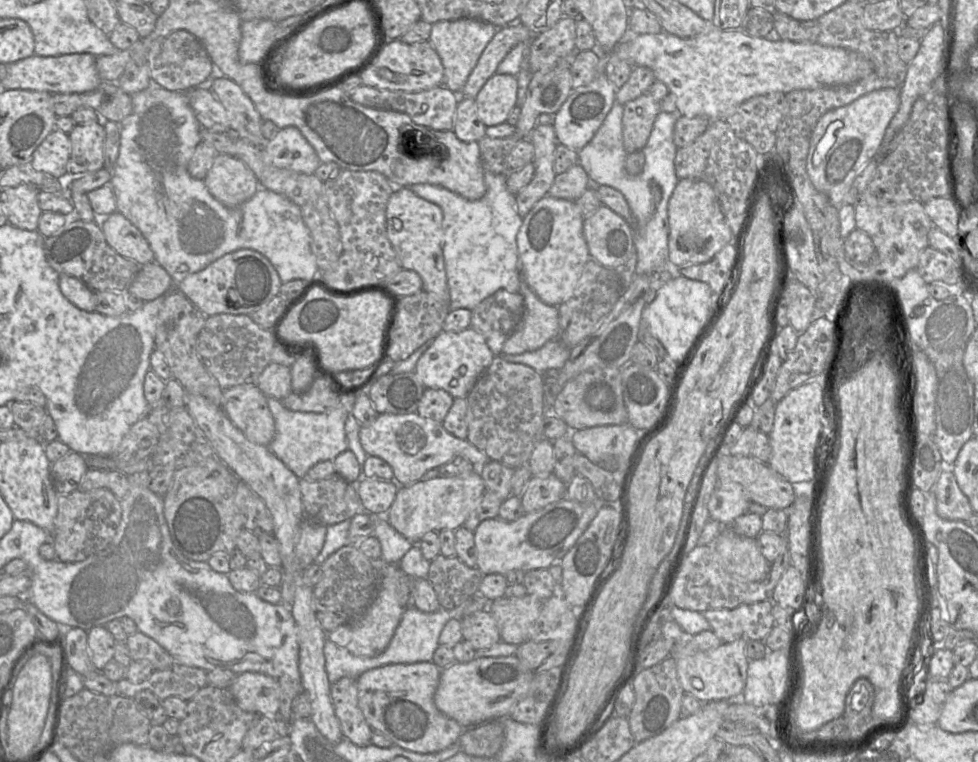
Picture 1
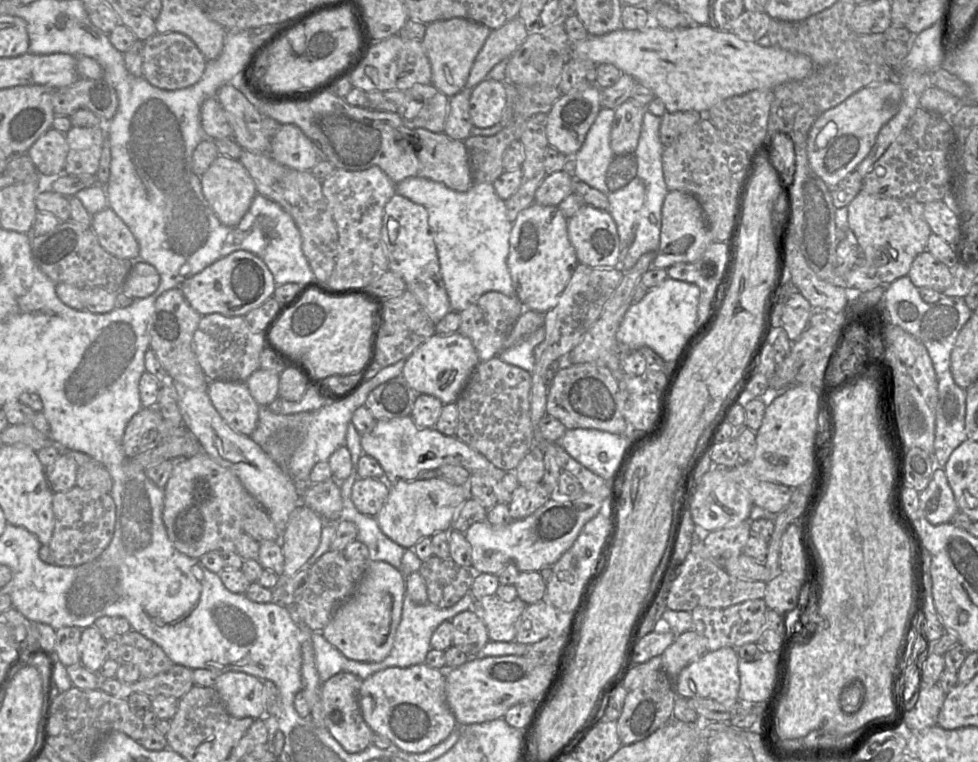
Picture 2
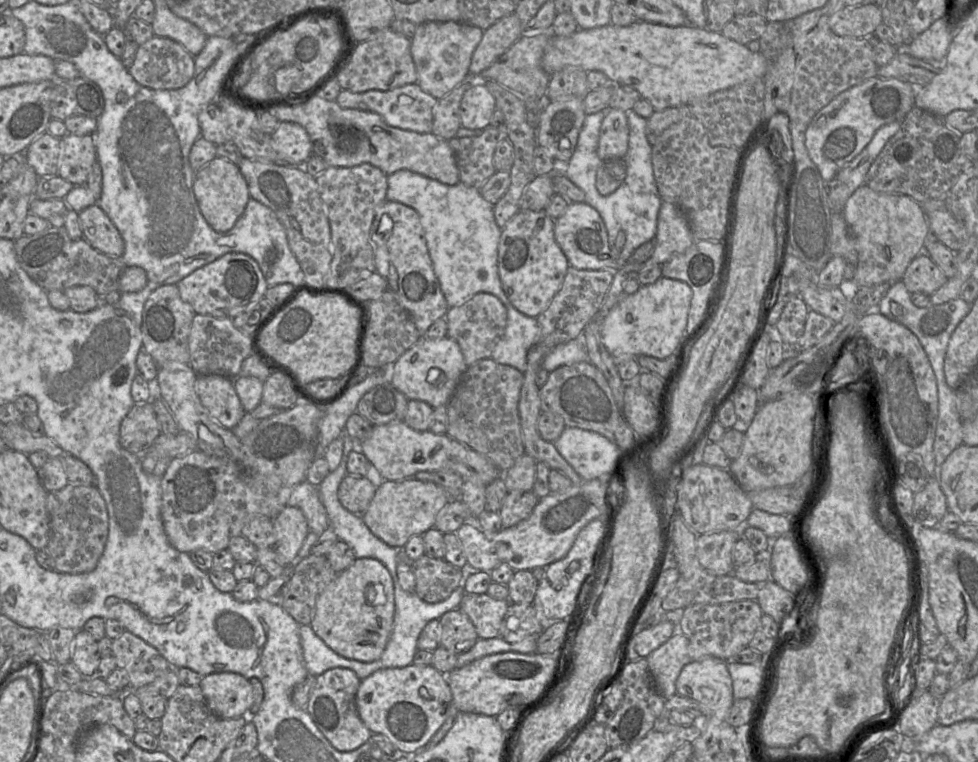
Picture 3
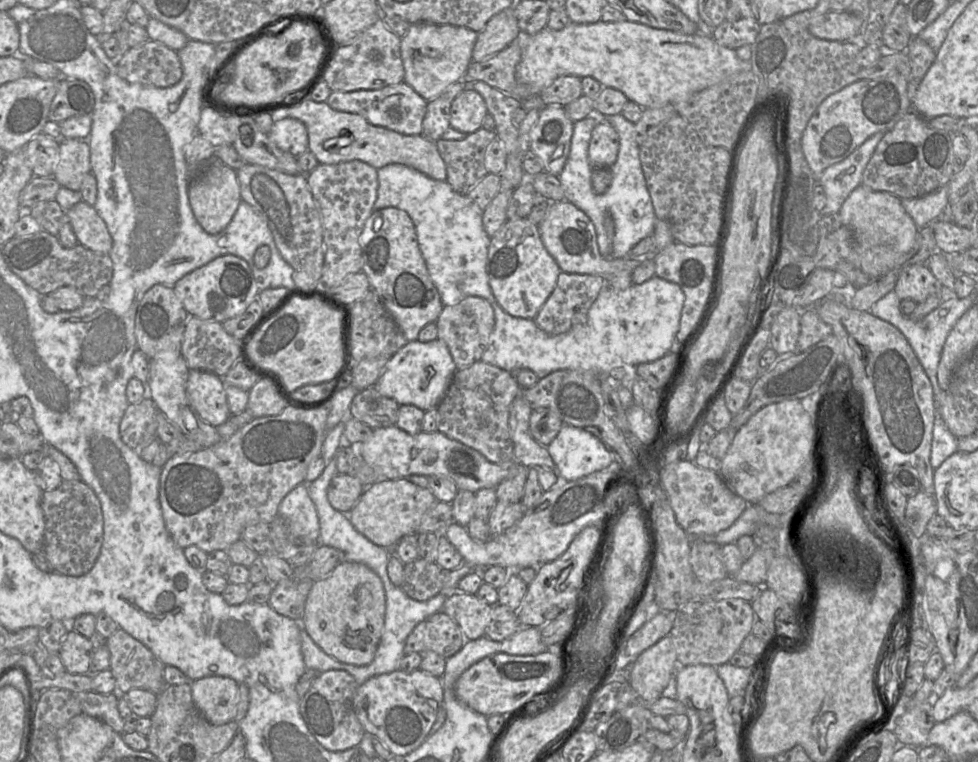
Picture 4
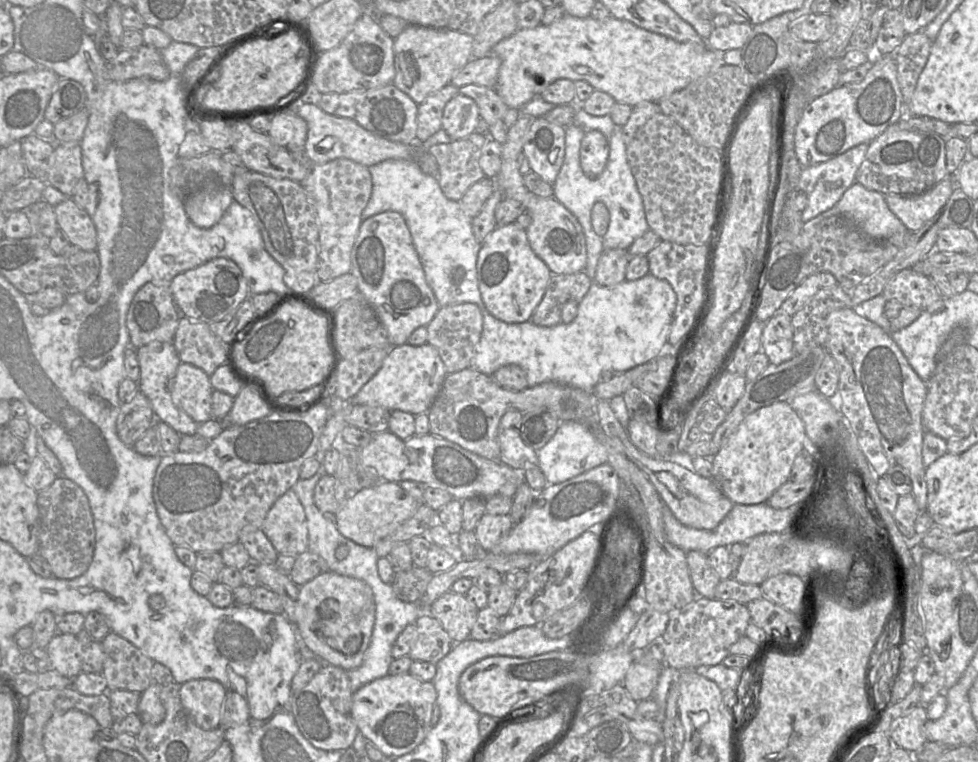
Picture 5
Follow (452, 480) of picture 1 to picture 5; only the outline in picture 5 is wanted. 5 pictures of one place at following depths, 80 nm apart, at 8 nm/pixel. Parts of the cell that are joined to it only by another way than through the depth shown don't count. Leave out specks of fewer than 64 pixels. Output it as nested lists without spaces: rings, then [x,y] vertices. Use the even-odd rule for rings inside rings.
[[[380,482],[352,493],[333,517],[341,535],[356,544],[372,548],[411,517],[421,504],[422,501],[406,493],[399,483]]]

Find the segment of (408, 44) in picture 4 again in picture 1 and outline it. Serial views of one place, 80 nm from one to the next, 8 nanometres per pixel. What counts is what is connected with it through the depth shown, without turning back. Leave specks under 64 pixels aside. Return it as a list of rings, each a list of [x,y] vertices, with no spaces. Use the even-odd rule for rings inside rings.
[[[473,18],[443,20],[432,24],[428,41],[438,53],[444,67],[442,85],[460,97],[460,91],[497,29],[491,23]]]

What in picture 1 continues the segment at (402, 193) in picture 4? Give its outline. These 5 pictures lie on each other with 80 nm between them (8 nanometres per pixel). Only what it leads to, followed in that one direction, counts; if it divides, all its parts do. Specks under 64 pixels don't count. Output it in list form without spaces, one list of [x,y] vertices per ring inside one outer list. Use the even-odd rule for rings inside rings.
[[[484,172],[485,195],[475,201],[467,200],[443,187],[431,184],[415,184],[411,190],[420,198],[438,205],[443,213],[444,246],[443,256],[450,293],[450,309],[473,310],[484,299],[498,290],[517,293],[520,290],[521,273],[517,249],[517,234],[523,218],[519,216],[516,195],[509,192],[507,175]]]

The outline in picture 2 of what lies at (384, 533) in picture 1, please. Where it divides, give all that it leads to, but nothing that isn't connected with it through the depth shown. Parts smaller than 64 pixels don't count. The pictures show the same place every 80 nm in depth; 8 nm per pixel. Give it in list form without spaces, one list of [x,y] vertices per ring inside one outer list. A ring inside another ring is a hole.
[[[351,497],[344,498],[340,521],[353,522],[356,525],[357,540],[367,546],[369,560],[387,562],[400,569],[406,549],[392,541],[381,531],[375,517],[359,512]]]

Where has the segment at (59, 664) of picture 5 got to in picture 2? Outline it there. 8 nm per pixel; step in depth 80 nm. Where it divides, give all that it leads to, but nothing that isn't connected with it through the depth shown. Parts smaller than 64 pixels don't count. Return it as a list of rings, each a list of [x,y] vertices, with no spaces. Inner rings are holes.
[[[93,626],[81,631],[79,643],[80,662],[88,670],[98,672],[102,664],[108,658],[107,640]]]

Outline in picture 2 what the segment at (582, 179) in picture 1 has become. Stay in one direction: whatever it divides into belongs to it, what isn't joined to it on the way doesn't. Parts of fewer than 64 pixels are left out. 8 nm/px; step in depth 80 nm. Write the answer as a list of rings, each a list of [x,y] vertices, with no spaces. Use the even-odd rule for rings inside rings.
[[[559,171],[547,175],[537,188],[534,203],[557,206],[565,197],[573,193],[573,174]]]

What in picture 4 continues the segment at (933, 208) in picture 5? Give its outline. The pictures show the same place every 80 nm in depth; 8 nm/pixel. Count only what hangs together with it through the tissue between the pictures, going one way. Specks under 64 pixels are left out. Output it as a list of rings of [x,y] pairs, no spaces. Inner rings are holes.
[[[944,185],[932,193],[918,198],[902,198],[905,211],[911,216],[919,229],[932,223],[947,207],[949,185]]]

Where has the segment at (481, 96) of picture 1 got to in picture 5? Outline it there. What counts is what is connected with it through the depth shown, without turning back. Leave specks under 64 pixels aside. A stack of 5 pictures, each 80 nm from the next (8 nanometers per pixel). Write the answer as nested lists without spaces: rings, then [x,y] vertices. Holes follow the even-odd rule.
[[[462,94],[453,97],[444,107],[442,129],[455,141],[475,133],[480,113],[476,102]]]

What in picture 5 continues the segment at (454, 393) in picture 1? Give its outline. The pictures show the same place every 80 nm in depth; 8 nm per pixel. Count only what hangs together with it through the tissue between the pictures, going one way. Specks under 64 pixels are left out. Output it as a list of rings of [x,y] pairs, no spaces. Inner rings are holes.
[[[425,343],[393,346],[376,374],[349,400],[349,403],[401,410],[413,415],[427,412],[447,376],[445,365],[435,347]]]

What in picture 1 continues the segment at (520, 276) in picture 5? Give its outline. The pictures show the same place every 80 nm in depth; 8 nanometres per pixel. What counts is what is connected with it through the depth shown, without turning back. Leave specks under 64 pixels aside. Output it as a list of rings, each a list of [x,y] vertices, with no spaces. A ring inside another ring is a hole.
[[[549,195],[538,200],[523,217],[517,234],[521,277],[549,306],[558,307],[572,297],[583,268],[591,259],[583,234],[584,218],[574,201]]]

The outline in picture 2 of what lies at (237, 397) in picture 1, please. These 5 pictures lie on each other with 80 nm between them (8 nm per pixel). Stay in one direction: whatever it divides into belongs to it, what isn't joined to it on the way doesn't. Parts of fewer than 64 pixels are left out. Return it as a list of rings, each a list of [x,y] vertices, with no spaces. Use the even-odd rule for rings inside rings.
[[[209,381],[206,392],[223,420],[236,432],[250,436],[258,423],[260,405],[243,382]]]

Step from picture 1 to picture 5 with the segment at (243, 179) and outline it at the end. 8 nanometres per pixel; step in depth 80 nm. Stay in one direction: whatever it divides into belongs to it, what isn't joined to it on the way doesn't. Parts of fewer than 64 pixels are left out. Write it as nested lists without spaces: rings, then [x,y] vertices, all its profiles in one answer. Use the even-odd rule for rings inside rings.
[[[218,184],[202,188],[185,197],[184,208],[193,224],[208,229],[221,219],[233,201],[231,186]]]

